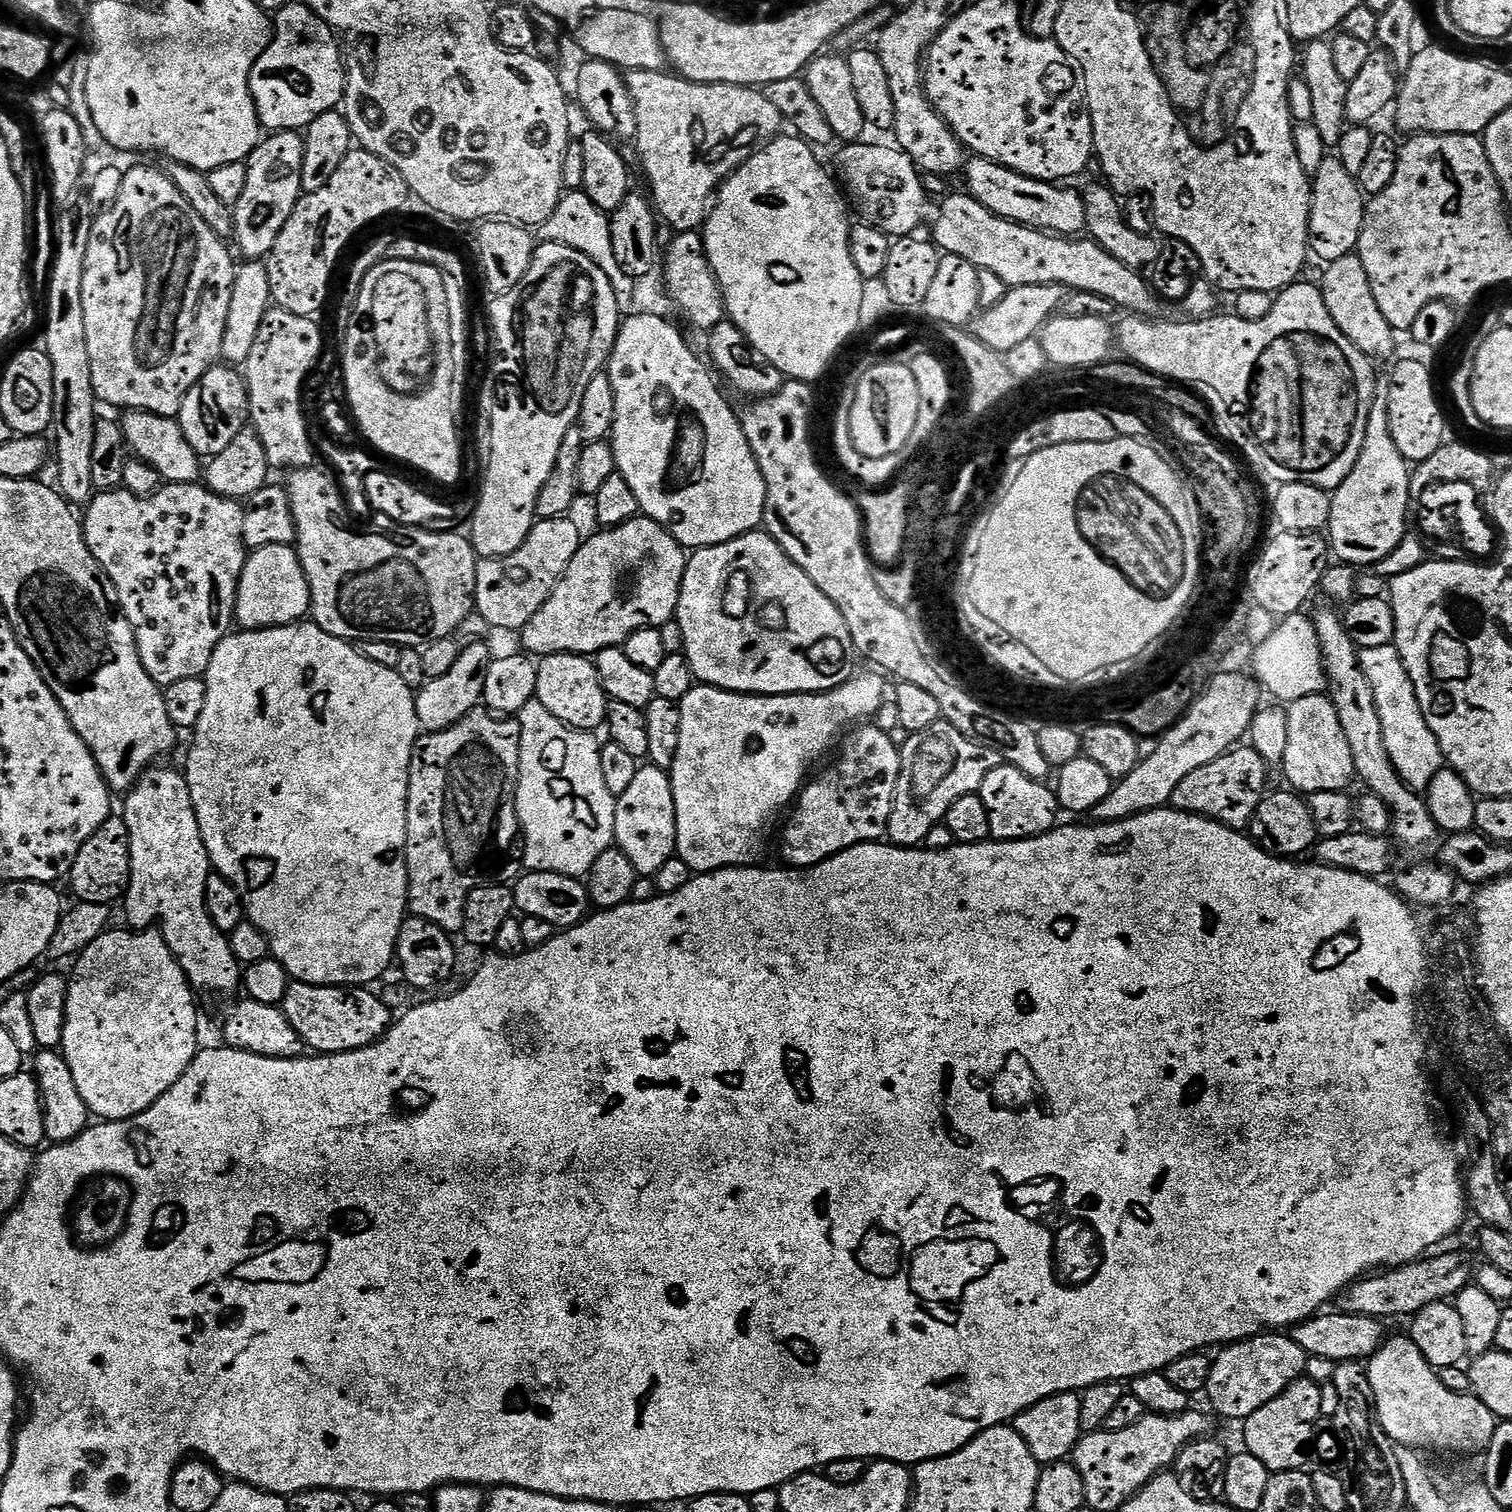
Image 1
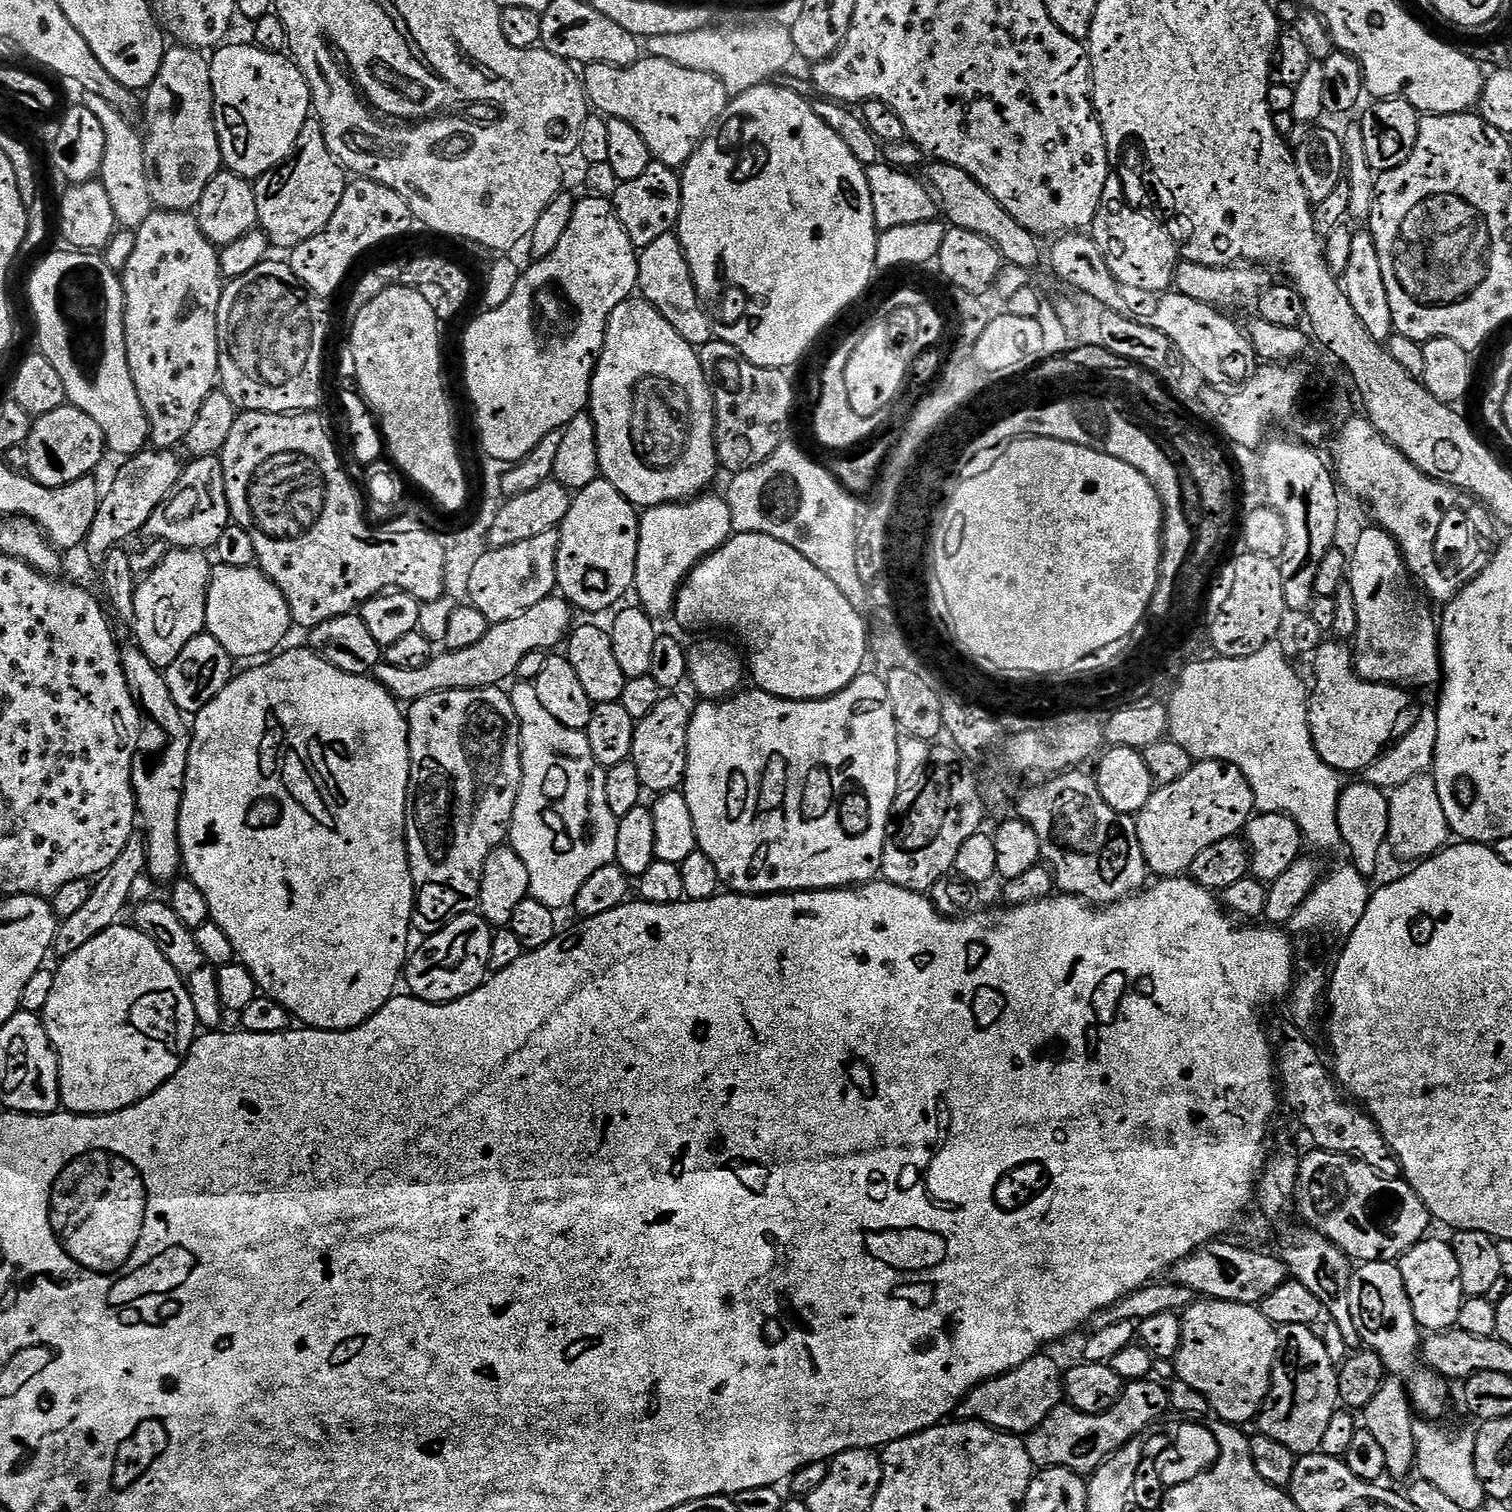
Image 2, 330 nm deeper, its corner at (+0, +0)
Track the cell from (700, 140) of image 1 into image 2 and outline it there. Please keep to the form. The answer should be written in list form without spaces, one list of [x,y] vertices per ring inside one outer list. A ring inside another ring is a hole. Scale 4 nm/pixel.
[[[648,56],[629,68],[609,64],[589,64],[583,69],[582,83],[589,105],[597,113],[613,120],[625,120],[642,134],[642,142],[650,146],[650,154],[657,164],[664,164],[670,170],[683,169],[689,158],[696,152],[704,137],[715,129],[725,110],[728,109],[729,95],[726,86],[714,78],[714,74],[702,74],[698,70],[685,70],[662,58]]]

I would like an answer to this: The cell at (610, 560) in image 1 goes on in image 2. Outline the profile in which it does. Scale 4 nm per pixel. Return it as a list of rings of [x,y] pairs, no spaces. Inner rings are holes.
[[[553,594],[538,602],[538,606],[530,606],[530,610],[526,610],[522,615],[501,624],[491,625],[488,633],[478,642],[474,642],[474,646],[444,650],[441,656],[440,653],[433,655],[432,660],[419,670],[402,670],[398,666],[382,662],[376,668],[374,676],[380,685],[400,702],[411,702],[446,690],[500,686],[505,683],[503,680],[511,681],[516,676],[518,662],[522,662],[526,654],[559,649],[556,647],[565,643],[573,627],[572,615],[572,605],[559,595]]]

